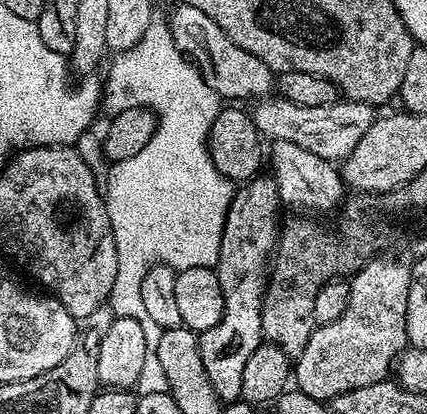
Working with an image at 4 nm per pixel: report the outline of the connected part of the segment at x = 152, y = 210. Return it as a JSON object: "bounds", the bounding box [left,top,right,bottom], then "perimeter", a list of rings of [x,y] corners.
{"bounds":[101,22,233,397],"perimeter":[[[153,22],[133,47],[114,58],[116,60],[107,72],[107,81],[104,79],[101,84],[102,111],[114,114],[130,108],[150,108],[157,117],[149,146],[133,154],[133,158],[111,164],[105,179],[107,213],[117,246],[117,278],[113,278],[109,307],[116,316],[141,322],[141,330],[145,330],[145,366],[134,386],[134,391],[142,397],[167,391],[167,383],[165,370],[161,370],[161,362],[157,362],[157,342],[161,342],[163,329],[151,321],[145,310],[141,299],[141,282],[154,264],[167,264],[173,269],[182,270],[192,267],[193,262],[214,262],[219,259],[221,234],[231,205],[233,184],[218,172],[217,166],[213,166],[213,158],[207,149],[209,130],[213,126],[213,118],[217,118],[219,113],[221,97],[203,81],[198,67],[175,45],[170,27],[166,23]]]}

